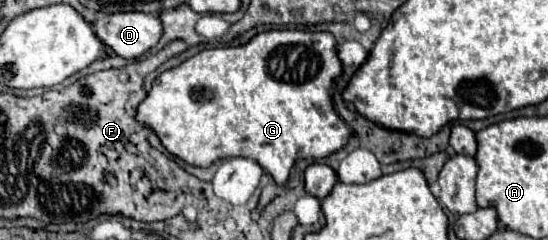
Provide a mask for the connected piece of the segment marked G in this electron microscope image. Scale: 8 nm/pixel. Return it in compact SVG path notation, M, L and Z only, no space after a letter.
M260 32L242 46L202 50L180 66L162 72L138 106L136 120L150 128L172 156L192 166L208 168L216 160L242 156L256 160L276 184L284 184L296 160L326 158L340 150L352 134L332 110L330 100L330 86L340 72L342 64L336 56L336 40L330 32Z

